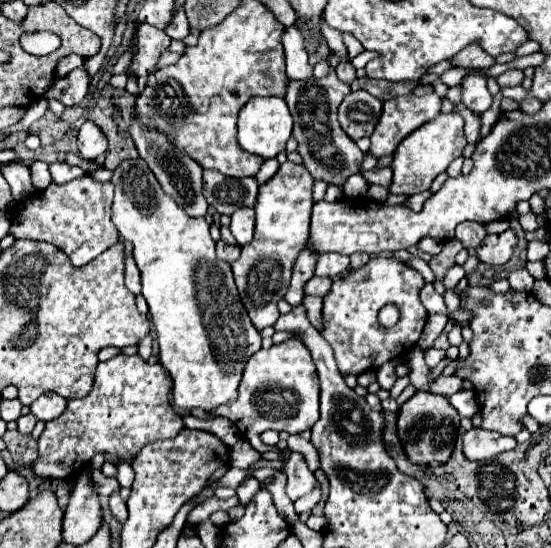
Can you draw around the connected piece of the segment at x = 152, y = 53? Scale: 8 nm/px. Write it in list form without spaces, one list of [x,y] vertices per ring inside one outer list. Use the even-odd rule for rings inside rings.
[[[142,23],[138,27],[136,41],[138,41],[138,51],[134,55],[130,71],[136,77],[144,79],[144,77],[148,77],[148,73],[152,73],[156,69],[162,51],[166,51],[170,47],[170,39],[164,31],[156,29],[148,23]]]

